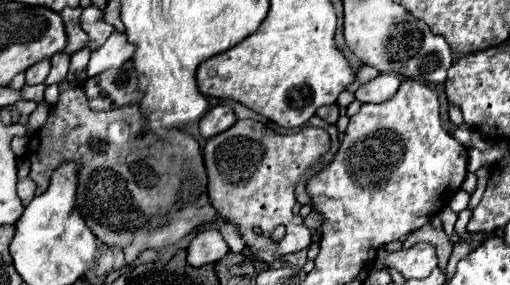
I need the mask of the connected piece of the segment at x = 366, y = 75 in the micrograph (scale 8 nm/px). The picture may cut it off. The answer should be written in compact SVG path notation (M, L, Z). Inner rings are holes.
M363 66L363 68L357 72L355 82L353 82L353 84L349 84L349 86L347 86L347 90L349 90L349 92L357 92L363 84L371 82L371 80L373 80L373 78L377 78L377 76L379 76L379 72L377 72L375 68L371 68L371 66Z

